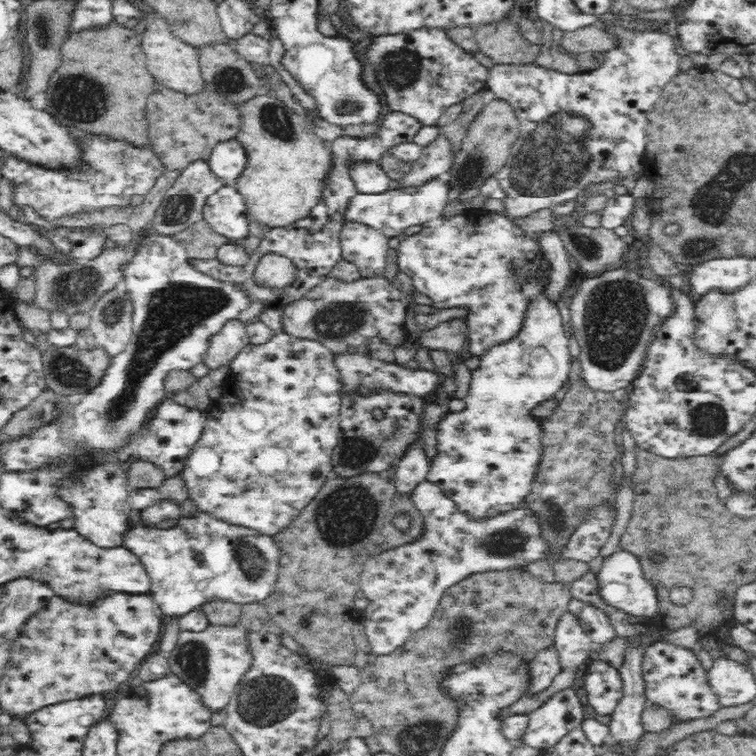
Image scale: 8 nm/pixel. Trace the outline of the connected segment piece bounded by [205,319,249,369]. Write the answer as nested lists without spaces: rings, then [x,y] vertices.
[[[238,319],[228,322],[210,344],[210,356],[205,364],[212,369],[218,369],[223,365],[229,366],[248,344],[249,337],[245,325]]]

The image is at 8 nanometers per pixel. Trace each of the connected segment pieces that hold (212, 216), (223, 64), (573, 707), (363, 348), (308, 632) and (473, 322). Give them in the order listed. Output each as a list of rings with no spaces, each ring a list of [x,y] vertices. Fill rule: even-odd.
[[[224,186],[211,194],[203,208],[203,220],[219,235],[235,243],[248,235],[250,216],[236,186]]]
[[[233,40],[214,41],[199,47],[202,76],[205,80],[204,90],[200,94],[189,95],[166,87],[160,87],[147,102],[147,122],[149,143],[160,155],[167,170],[183,170],[195,160],[205,160],[210,156],[218,143],[234,140],[237,136],[240,117],[232,107],[234,102],[246,102],[261,90],[260,78],[255,66],[246,60],[234,47]]]
[[[574,688],[554,693],[539,708],[529,713],[529,725],[520,742],[540,749],[550,749],[584,719],[582,701]]]
[[[384,275],[358,280],[342,280],[335,276],[323,281],[300,300],[290,303],[284,310],[284,332],[296,338],[312,340],[328,348],[335,356],[360,354],[371,356],[368,342],[380,338],[392,350],[406,346],[406,310],[410,305],[408,297]]]
[[[375,471],[346,477],[334,475],[322,485],[318,494],[288,528],[272,535],[272,539],[282,550],[280,572],[274,592],[261,602],[282,633],[287,636],[290,634],[294,641],[301,644],[302,653],[310,663],[310,659],[318,659],[318,668],[324,668],[324,671],[326,664],[330,670],[336,665],[364,666],[366,660],[370,660],[372,653],[368,653],[369,646],[365,648],[369,641],[363,620],[360,620],[360,614],[354,615],[354,612],[359,612],[359,608],[356,611],[354,608],[354,596],[358,592],[356,586],[360,584],[364,563],[382,551],[416,543],[426,532],[424,517],[411,501],[410,493],[399,492],[395,481],[395,478],[385,478],[384,472]],[[407,513],[412,519],[412,525],[407,533],[403,533],[394,527],[394,517]]]
[[[486,212],[486,216],[478,216],[476,220],[468,220],[464,216],[451,216],[444,220],[438,228],[422,228],[407,233],[401,237],[397,250],[397,265],[400,272],[412,278],[413,286],[433,300],[436,308],[467,307],[470,310],[467,316],[470,323],[467,349],[471,355],[480,357],[490,346],[504,343],[515,338],[521,330],[521,322],[526,310],[522,292],[522,280],[518,270],[528,266],[528,262],[536,262],[543,257],[540,244],[532,240],[506,215],[496,212]]]

